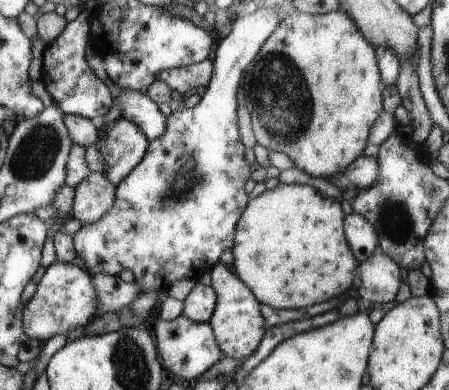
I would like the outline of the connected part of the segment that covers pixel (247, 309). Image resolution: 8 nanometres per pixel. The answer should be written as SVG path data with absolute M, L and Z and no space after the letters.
M216 263L210 271L211 286L216 290L218 302L215 313L209 318L209 323L215 330L217 343L224 355L235 361L246 360L255 354L268 331L260 300L253 295L252 288L243 283L235 273L231 273L223 263Z

